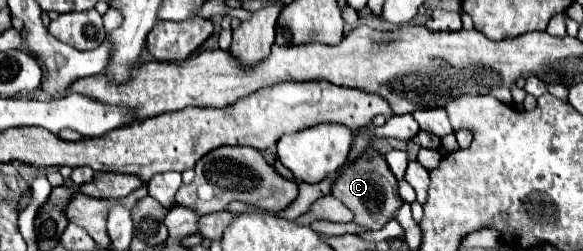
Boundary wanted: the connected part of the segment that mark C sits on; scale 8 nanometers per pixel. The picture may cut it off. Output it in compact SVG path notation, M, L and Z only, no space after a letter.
M373 148L363 150L363 154L337 176L335 184L331 186L331 194L355 214L355 224L361 224L369 230L383 228L403 204L397 194L397 178L393 176L385 156Z

